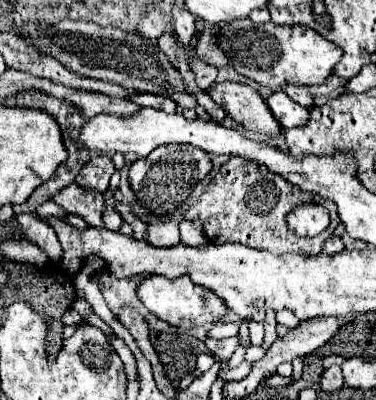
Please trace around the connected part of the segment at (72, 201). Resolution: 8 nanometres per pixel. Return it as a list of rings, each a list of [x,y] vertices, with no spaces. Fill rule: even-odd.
[[[71,184],[53,196],[53,202],[65,208],[69,214],[81,216],[89,226],[105,228],[103,224],[103,210],[105,198],[97,192],[89,192],[77,184]]]

